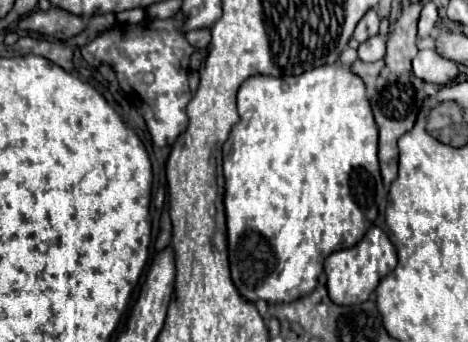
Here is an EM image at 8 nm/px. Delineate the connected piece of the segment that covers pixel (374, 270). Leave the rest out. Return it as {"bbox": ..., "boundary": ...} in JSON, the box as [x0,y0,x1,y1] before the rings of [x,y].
{"bbox":[324,226,398,306],"boundary":[[[372,226],[356,246],[334,252],[326,258],[324,272],[328,278],[326,286],[328,286],[330,300],[334,304],[342,304],[342,306],[366,302],[370,298],[370,294],[376,290],[378,282],[386,274],[390,274],[396,268],[396,264],[398,264],[398,254],[396,254],[394,244],[390,242],[390,238],[386,236],[384,230],[380,230],[378,226]]]}

